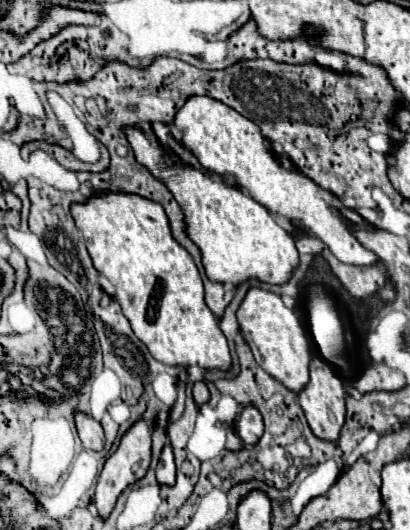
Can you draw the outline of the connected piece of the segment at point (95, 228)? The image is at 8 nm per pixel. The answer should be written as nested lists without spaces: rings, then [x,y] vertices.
[[[94,192],[84,202],[70,206],[76,228],[82,232],[94,268],[114,286],[114,296],[128,318],[132,332],[148,346],[150,354],[164,364],[198,364],[200,368],[228,368],[232,358],[216,316],[204,304],[204,286],[192,256],[172,238],[164,208],[132,192]]]

